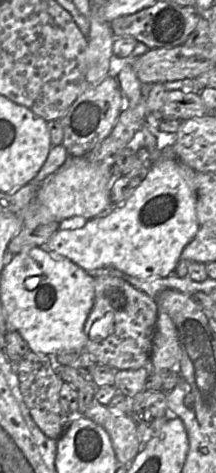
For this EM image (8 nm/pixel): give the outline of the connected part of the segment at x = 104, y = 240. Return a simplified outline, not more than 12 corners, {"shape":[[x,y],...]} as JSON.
{"shape":[[177,159],[49,252],[85,271],[167,277],[200,225]]}

